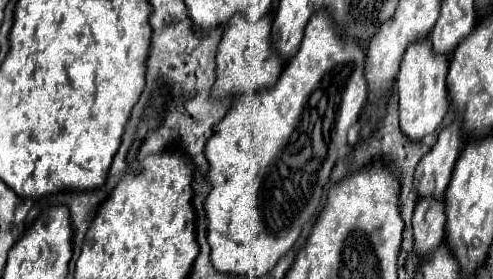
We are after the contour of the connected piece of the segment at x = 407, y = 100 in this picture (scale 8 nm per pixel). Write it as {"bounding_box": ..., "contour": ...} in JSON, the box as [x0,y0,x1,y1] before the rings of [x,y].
{"bounding_box":[397,40,449,142],"contour":[[[427,40],[411,44],[401,60],[401,70],[397,76],[399,120],[403,134],[413,142],[423,140],[427,134],[433,134],[449,110],[449,96],[445,86],[445,78],[449,70],[447,60],[449,60],[447,56],[433,54],[431,44]]]}

